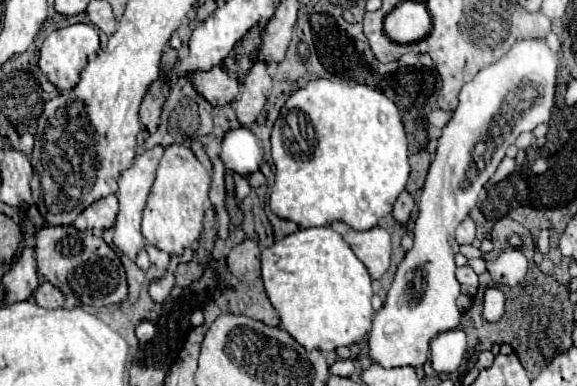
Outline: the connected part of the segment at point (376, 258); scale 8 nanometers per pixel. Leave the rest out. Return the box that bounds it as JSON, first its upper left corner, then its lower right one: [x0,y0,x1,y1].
[330,222,390,280]

